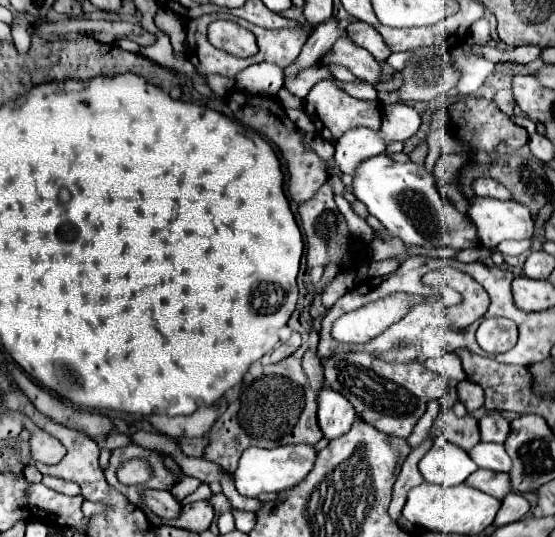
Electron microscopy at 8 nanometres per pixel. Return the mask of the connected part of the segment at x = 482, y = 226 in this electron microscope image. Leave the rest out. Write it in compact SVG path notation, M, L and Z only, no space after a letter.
M473 198L469 216L477 224L479 242L489 250L503 240L527 240L535 232L529 208L515 200Z

